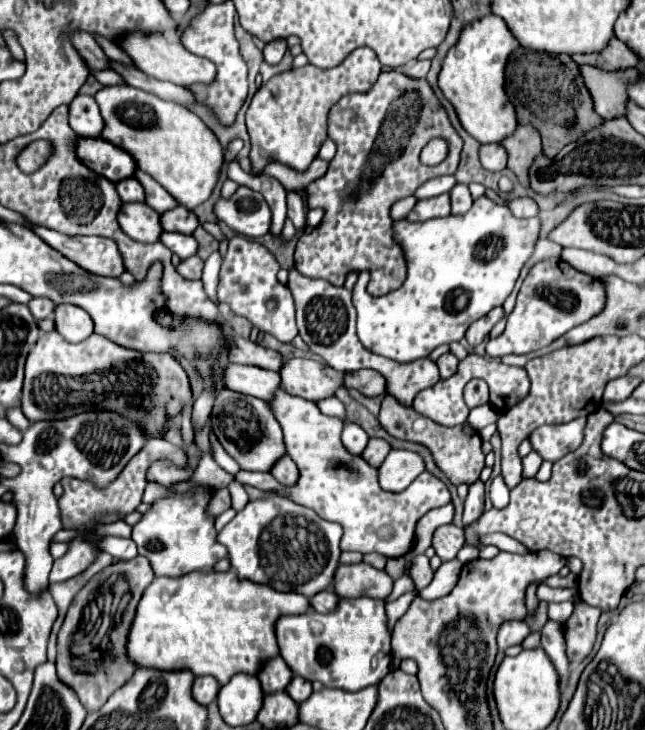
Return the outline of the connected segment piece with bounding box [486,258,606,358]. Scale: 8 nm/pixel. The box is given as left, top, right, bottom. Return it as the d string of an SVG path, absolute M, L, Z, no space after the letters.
M560 258L536 262L530 268L526 280L522 282L506 330L498 338L488 342L486 352L492 358L500 358L506 354L528 354L540 350L556 338L560 338L562 334L566 334L568 330L572 330L574 326L580 326L590 318L598 316L604 310L604 306L606 290L602 280L578 272Z

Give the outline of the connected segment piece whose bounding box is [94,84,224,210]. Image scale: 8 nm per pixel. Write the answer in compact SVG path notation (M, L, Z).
M126 84L106 86L98 90L94 98L104 118L104 130L100 136L126 150L134 158L138 170L150 174L180 206L188 210L194 210L210 198L224 164L222 146L214 132L196 114L176 102L166 102Z

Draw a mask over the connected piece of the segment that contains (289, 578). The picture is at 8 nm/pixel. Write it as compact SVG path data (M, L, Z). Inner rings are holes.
M262 498L262 500L250 500L244 510L240 510L220 532L218 542L228 548L228 560L230 566L236 570L240 580L250 580L256 584L266 584L278 592L298 592L306 598L312 598L314 594L326 590L332 586L334 572L338 568L340 558L340 538L342 538L342 526L322 520L314 510L302 508L286 498Z

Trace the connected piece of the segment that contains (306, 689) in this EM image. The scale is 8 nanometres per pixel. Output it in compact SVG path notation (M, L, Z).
M292 676L290 684L286 686L286 694L294 700L294 702L302 702L306 700L306 696L310 696L312 686L308 680L304 680L302 676Z

